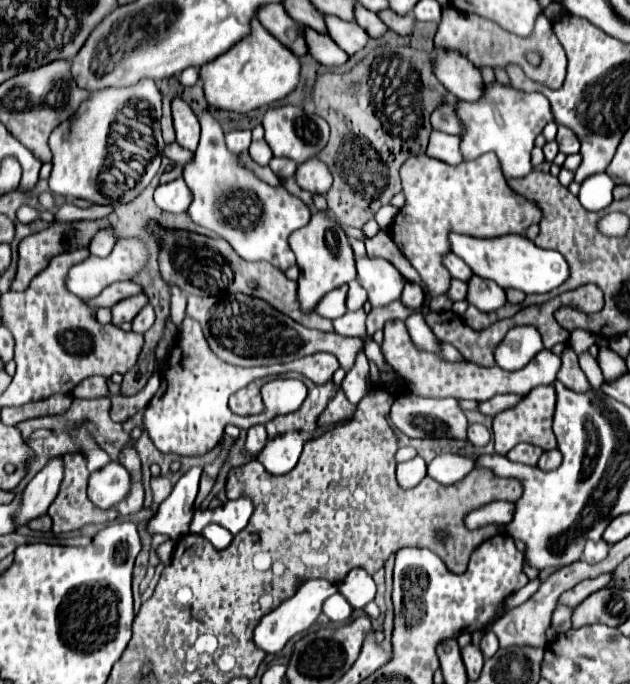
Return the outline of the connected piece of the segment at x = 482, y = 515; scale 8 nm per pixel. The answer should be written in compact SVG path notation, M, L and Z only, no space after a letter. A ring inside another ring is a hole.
M490 502L478 510L472 510L466 518L464 524L468 530L478 530L482 526L508 526L514 516L514 502Z

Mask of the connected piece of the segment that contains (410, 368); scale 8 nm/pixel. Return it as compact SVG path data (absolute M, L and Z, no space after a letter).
M392 320L384 326L384 342L382 342L382 354L384 360L404 378L406 386L410 388L412 394L420 394L420 396L430 396L430 398L466 398L466 400L476 400L476 402L484 402L496 394L520 394L526 396L532 388L540 386L540 384L552 384L556 380L556 372L560 370L560 356L556 356L550 350L542 350L538 352L532 362L526 364L526 368L516 370L516 372L506 372L506 370L498 370L496 366L492 368L482 368L478 364L472 362L460 362L460 364L452 364L452 362L442 362L438 356L434 354L426 354L416 350L416 346L412 344L408 330L404 326L404 322L400 320Z

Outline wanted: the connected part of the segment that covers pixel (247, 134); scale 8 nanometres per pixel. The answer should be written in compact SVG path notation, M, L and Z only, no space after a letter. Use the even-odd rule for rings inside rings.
M236 130L236 132L228 132L226 134L226 146L234 154L246 152L248 146L250 146L250 142L252 142L252 132L250 130L242 130L242 132Z

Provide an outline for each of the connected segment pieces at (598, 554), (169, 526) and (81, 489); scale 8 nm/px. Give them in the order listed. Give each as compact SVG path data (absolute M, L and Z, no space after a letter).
M598 540L598 542L586 542L584 546L584 552L582 552L582 560L588 562L588 564L596 564L600 560L604 560L608 556L608 544L604 540Z
M194 466L176 482L172 494L160 504L158 514L148 524L148 530L152 534L168 534L174 542L180 536L188 534L200 476L202 476L202 468Z
M74 452L74 454L64 454L64 477L62 484L60 484L60 490L58 490L58 496L56 500L52 502L48 514L52 518L52 532L54 534L62 534L62 532L72 532L72 530L80 530L88 524L110 524L118 518L118 512L116 510L100 510L96 508L88 496L86 496L86 486L88 486L88 468L86 468L86 458L80 454L80 452Z

